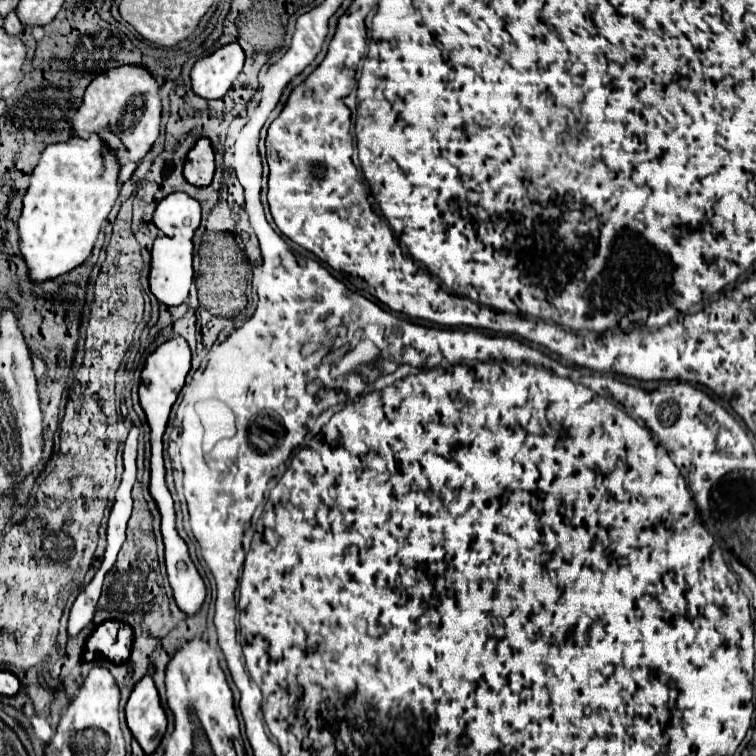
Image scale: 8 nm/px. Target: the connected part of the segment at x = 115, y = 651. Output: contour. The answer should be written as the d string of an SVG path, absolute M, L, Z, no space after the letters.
M104 622L102 626L98 626L92 636L88 638L88 650L90 654L102 654L104 658L108 658L114 664L122 664L128 660L130 656L130 648L132 648L132 628L124 622Z

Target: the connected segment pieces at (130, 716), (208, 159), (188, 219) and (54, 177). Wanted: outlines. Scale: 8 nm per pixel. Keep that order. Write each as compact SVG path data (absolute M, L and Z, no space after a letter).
M144 676L134 686L126 704L126 722L142 750L152 754L166 732L166 714L150 676Z
M200 138L196 146L188 152L186 164L184 164L184 178L192 186L210 186L214 176L214 150L210 146L208 138Z
M174 192L166 196L154 210L154 224L166 236L192 238L200 226L200 204L184 192Z
M96 134L88 140L74 136L64 144L50 144L44 150L30 174L30 186L18 218L18 244L30 282L54 280L86 262L118 198L118 172L116 154L108 152Z

